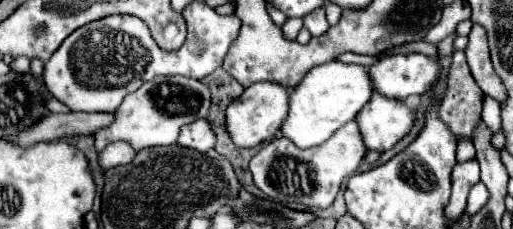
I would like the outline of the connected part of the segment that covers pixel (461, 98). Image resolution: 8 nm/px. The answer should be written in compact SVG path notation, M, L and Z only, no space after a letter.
M456 50L452 56L448 90L440 106L440 118L450 126L450 130L462 138L472 138L472 130L482 114L482 92L474 82L470 68L466 64L464 52Z

